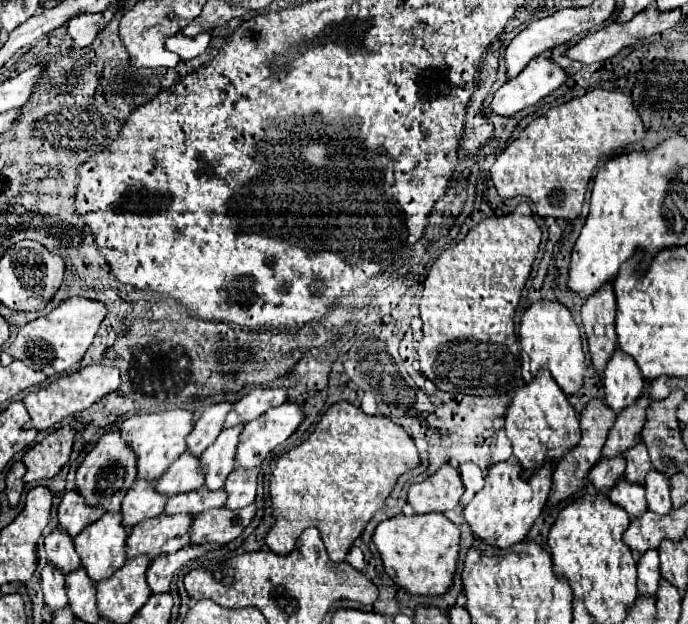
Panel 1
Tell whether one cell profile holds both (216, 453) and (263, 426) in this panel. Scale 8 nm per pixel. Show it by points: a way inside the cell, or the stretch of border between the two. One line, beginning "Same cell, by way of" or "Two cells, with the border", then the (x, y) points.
Two cells, with the border (236, 467), (234, 461), (236, 458), (237, 448), (240, 442), (240, 435), (242, 429), (244, 428), (244, 425)

